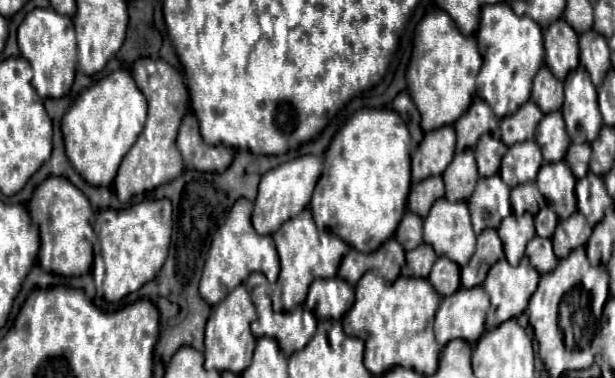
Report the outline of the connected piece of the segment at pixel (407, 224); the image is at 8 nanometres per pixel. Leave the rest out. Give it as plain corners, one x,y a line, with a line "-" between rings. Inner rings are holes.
409,211
405,213
405,217
401,219
401,225
397,227
397,233
395,233
395,239
403,245
403,249
409,251
423,243
421,225
423,225
421,217
417,217
415,213
409,213

